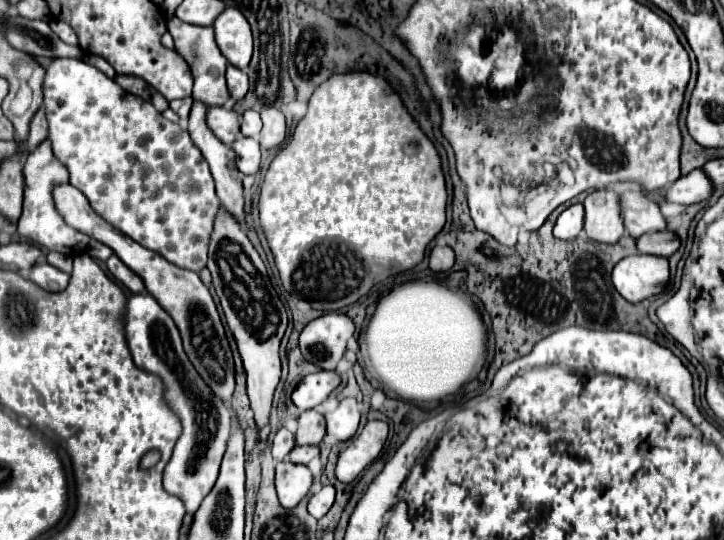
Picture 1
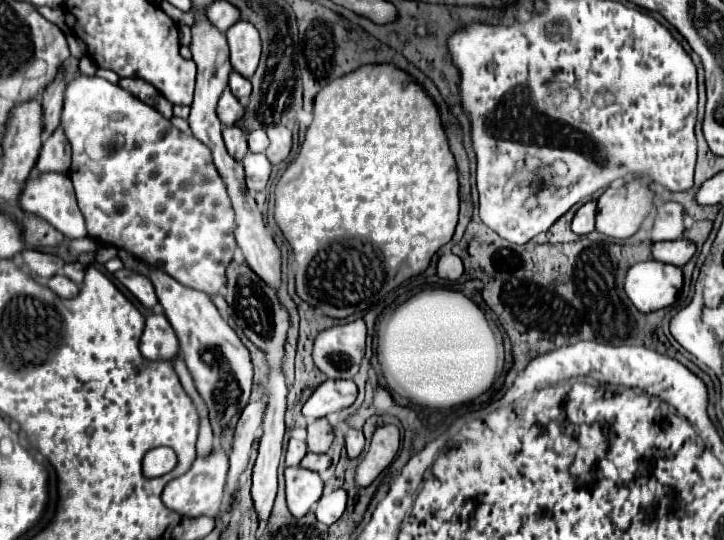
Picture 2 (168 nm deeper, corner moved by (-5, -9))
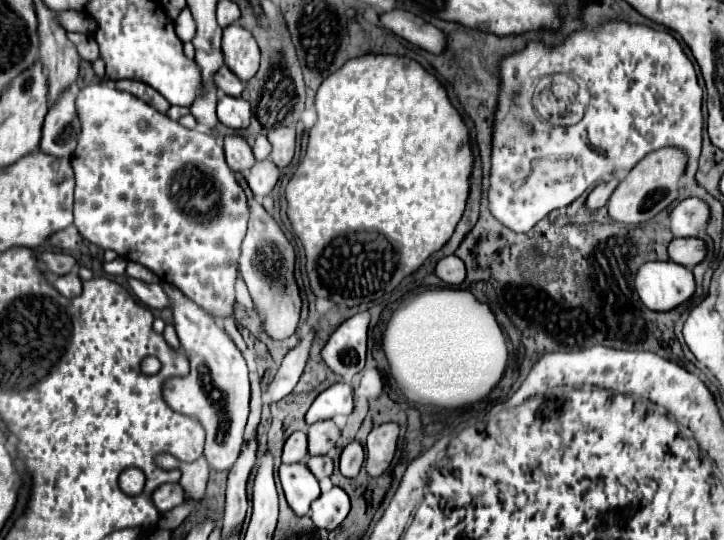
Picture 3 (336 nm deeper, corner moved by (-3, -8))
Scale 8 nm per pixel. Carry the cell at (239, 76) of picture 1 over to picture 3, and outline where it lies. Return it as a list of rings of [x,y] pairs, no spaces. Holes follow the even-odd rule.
[[[221,66],[213,78],[215,78],[217,90],[225,92],[227,96],[241,96],[241,92],[245,88],[245,84],[227,66]]]

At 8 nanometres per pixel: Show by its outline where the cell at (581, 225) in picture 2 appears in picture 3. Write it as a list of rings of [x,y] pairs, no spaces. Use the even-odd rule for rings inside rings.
[[[613,178],[611,182],[601,182],[599,186],[595,186],[587,198],[587,208],[589,210],[597,210],[601,206],[607,204],[607,198],[613,194],[613,190],[617,188],[619,184],[619,178]]]

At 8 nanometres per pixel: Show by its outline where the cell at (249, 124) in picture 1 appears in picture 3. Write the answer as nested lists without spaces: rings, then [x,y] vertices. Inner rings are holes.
[[[259,136],[253,144],[253,154],[257,160],[267,160],[269,154],[271,154],[271,146],[269,146],[269,140],[267,136]]]

